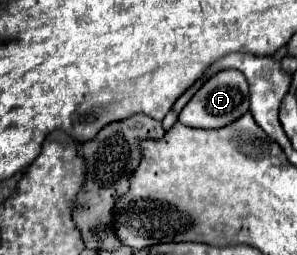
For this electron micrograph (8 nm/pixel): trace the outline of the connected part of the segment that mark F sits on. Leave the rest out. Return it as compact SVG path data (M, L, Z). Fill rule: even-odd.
M226 69L226 71L220 71L218 75L214 75L212 79L208 79L200 87L200 91L190 99L190 103L178 115L178 121L192 129L222 129L248 113L248 109L250 109L248 99L250 99L250 95L248 95L246 77L240 71Z

